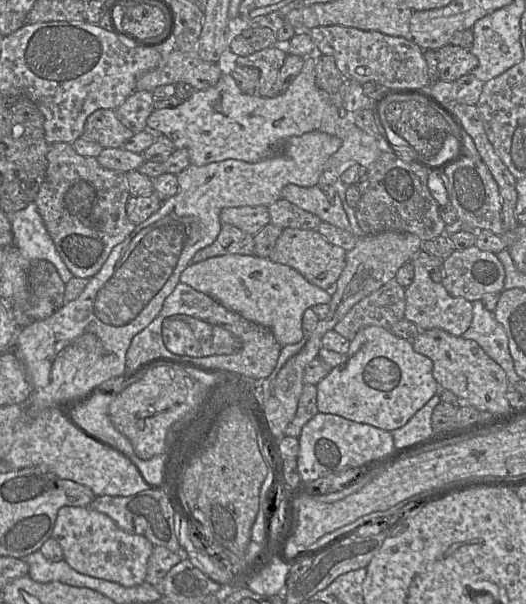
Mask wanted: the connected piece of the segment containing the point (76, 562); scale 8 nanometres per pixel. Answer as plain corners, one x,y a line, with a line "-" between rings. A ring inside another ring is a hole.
89,506
61,507
51,538
62,547
64,561
78,573
114,582
123,587
133,587
145,582
147,562
154,545
144,536
125,532
104,513

